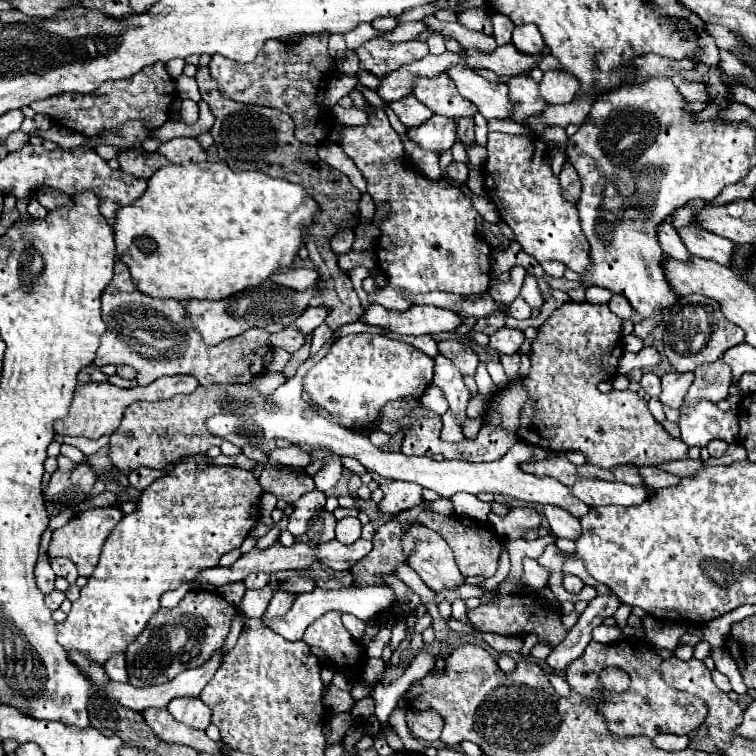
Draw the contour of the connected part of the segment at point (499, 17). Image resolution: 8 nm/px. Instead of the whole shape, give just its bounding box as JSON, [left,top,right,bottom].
[492,14,514,46]

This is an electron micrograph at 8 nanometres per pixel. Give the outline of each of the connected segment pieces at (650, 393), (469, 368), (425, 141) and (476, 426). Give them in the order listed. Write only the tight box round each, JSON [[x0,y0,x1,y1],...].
[[640,372,662,398],[438,340,478,376],[408,116,456,150],[462,418,483,439]]

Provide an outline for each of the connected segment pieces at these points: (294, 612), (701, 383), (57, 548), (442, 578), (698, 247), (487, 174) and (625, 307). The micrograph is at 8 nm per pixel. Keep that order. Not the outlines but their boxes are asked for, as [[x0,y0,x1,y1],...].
[[268,584,396,642],[680,360,732,408],[48,506,124,576],[402,524,464,592],[678,226,736,266],[482,132,588,272],[608,294,632,320]]

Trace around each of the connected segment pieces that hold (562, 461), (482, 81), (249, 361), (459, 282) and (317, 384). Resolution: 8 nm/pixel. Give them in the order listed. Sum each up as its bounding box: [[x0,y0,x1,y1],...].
[[522,452,610,486],[446,66,512,120],[96,260,272,386],[338,110,490,310],[304,332,434,426]]

